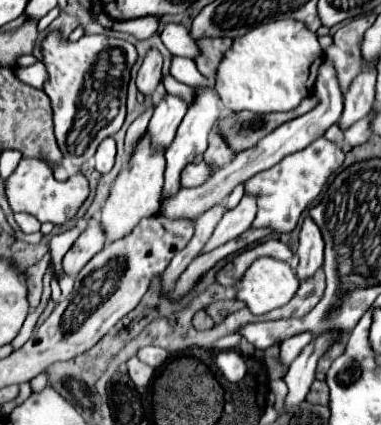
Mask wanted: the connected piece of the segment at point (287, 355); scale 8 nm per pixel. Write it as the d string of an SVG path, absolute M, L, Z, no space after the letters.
M300 334L300 336L294 336L294 338L288 338L284 340L284 344L280 344L280 366L284 368L290 368L290 364L298 358L298 354L312 342L312 334Z

